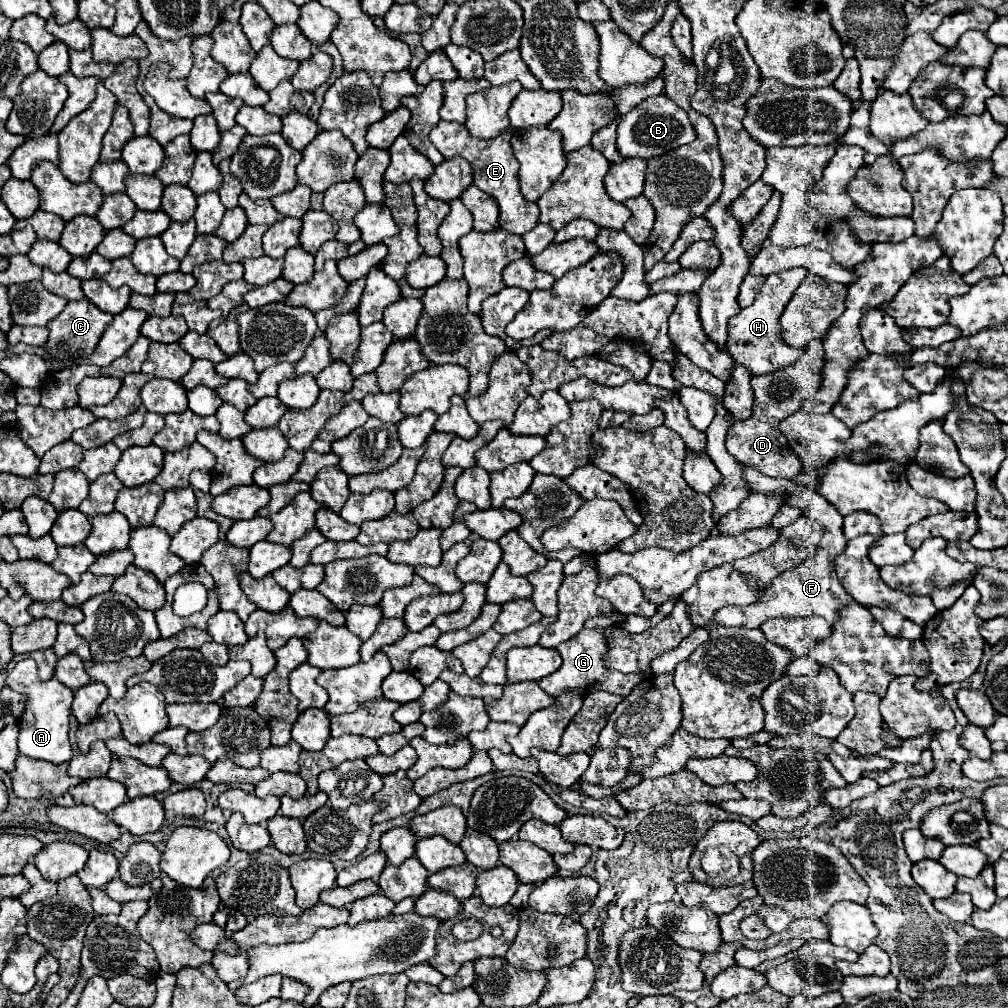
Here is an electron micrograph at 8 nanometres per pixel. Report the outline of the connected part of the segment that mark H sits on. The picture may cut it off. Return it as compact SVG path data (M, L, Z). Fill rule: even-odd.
M805 268L783 270L783 272L767 276L755 302L751 306L743 308L737 316L733 316L729 320L729 340L727 340L725 350L731 354L731 358L735 362L749 368L755 376L763 376L763 374L787 368L803 356L803 350L781 344L781 340L779 340L779 316L783 314L787 302L791 300L797 286L805 280L805 276L807 276Z

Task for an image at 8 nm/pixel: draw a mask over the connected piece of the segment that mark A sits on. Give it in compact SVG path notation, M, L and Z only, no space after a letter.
M33 658L19 660L15 668L9 672L7 682L9 688L25 694L29 704L19 720L19 752L29 758L47 760L51 764L63 764L71 760L71 744L69 744L69 714L73 692L67 690L59 680L39 680L37 676L37 662Z

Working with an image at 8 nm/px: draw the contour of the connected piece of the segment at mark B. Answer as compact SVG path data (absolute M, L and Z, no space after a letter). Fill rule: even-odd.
M665 94L643 100L629 114L621 116L617 126L617 148L625 158L655 158L669 150L675 150L683 144L695 140L695 130L687 118L687 112L673 104Z

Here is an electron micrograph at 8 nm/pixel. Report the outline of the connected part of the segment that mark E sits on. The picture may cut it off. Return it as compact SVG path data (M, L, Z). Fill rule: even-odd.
M439 122L435 126L435 130L431 130L431 142L435 144L435 148L445 156L445 158L455 158L461 156L465 158L475 172L475 186L479 186L483 192L487 192L489 196L493 196L499 204L499 224L503 230L511 232L511 234L521 234L521 232L529 232L531 228L535 228L535 224L539 222L539 206L535 202L527 202L523 200L523 194L519 190L519 180L517 180L517 158L513 154L511 148L511 130L501 132L499 136L491 138L491 140L483 140L483 138L475 138L467 132L465 124L457 124L457 122Z

